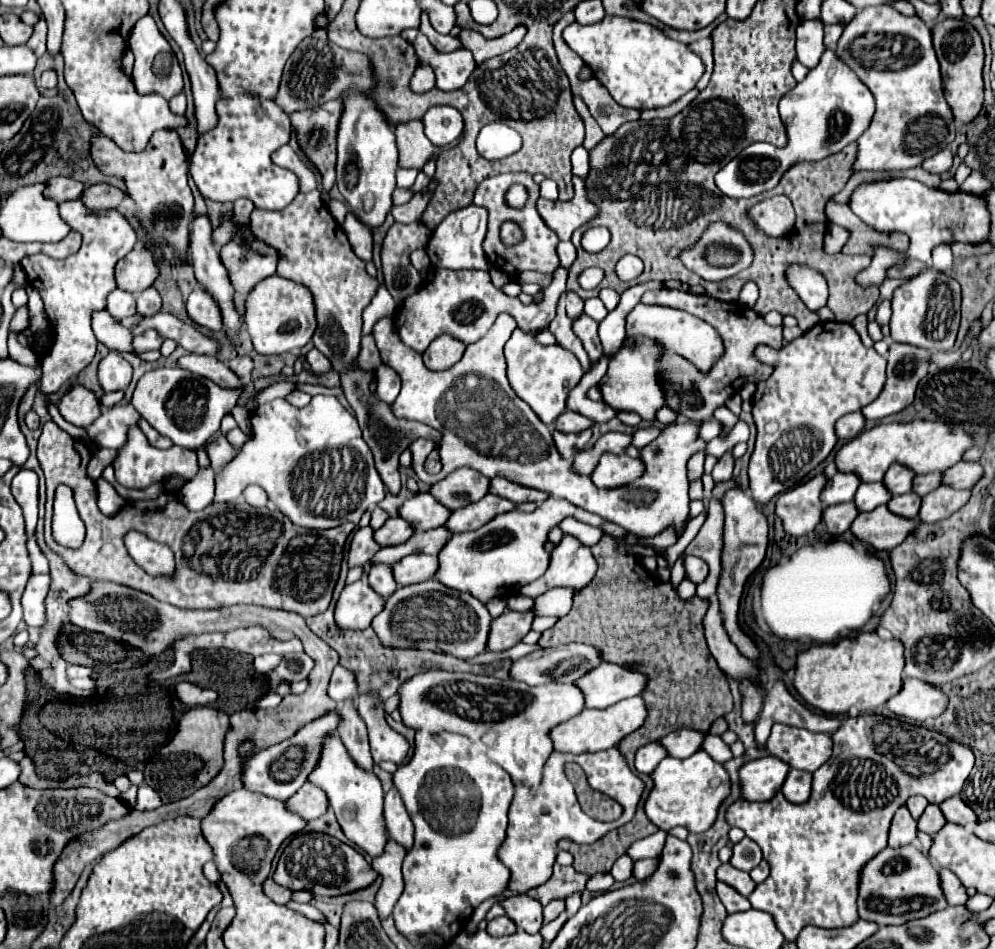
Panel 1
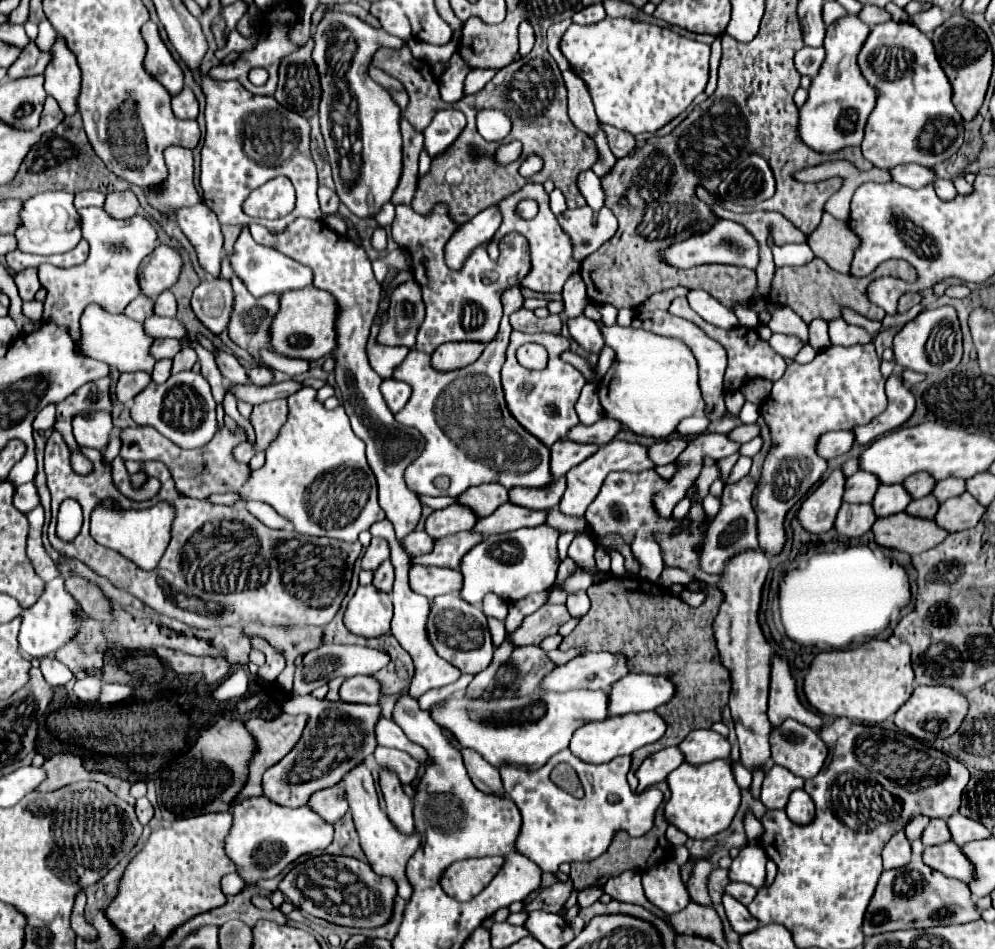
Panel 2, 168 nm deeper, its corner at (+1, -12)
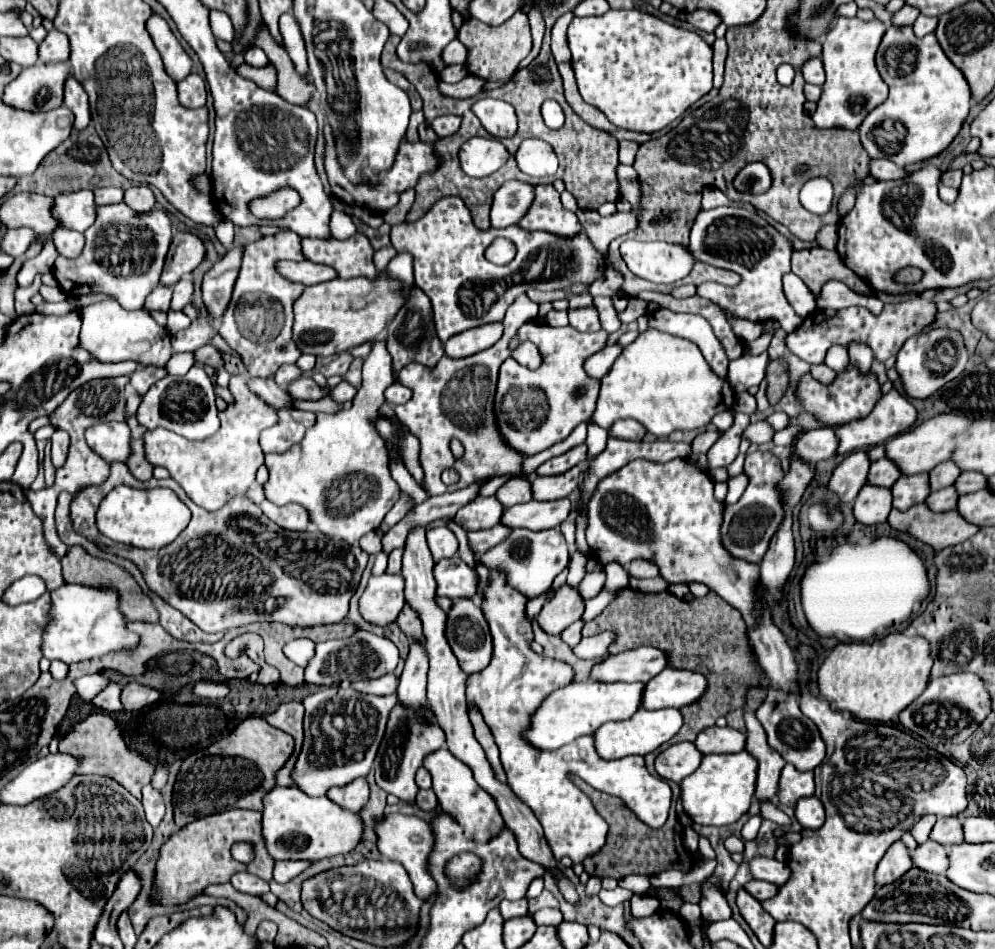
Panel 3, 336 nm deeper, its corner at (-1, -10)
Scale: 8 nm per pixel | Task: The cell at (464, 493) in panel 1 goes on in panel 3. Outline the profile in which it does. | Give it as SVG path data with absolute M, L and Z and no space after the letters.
M511 478L497 490L495 496L505 508L515 506L519 502L529 502L531 500L531 480Z

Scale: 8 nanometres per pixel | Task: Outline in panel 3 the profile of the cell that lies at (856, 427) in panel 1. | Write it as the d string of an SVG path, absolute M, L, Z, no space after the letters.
M815 428L815 430L805 432L795 448L799 450L799 456L815 464L815 462L833 458L837 454L839 440L833 428Z

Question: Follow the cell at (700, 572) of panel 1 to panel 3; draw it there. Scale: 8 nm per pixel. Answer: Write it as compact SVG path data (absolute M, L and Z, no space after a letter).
M751 452L745 458L745 472L749 476L749 486L739 498L739 502L731 504L723 510L723 524L721 524L721 542L723 548L733 556L753 564L759 564L763 554L767 552L771 536L777 532L779 522L783 518L783 508L779 502L779 490L775 488L777 482L783 478L779 460L771 452Z

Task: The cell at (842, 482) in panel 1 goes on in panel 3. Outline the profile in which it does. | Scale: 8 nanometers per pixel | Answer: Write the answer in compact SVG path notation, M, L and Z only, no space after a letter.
M881 458L871 464L869 474L867 474L867 484L891 488L899 476L901 476L899 468L889 458Z

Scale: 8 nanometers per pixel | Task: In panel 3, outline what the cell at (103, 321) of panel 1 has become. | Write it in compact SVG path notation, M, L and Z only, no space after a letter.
M103 300L81 308L81 334L79 346L87 350L99 362L123 362L133 360L141 366L165 366L171 358L171 336L167 328L161 328L147 310L123 310L115 300Z

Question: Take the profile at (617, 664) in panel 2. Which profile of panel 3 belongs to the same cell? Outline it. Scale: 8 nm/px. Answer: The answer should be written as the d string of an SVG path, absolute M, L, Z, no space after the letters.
M651 646L633 648L621 654L609 654L605 660L593 664L589 672L589 680L593 682L649 682L655 674L659 674L663 668L667 668L667 658L661 650Z

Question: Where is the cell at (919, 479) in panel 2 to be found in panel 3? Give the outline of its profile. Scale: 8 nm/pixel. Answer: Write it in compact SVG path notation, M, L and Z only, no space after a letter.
M943 462L939 466L935 466L931 472L929 472L929 484L931 484L931 490L941 490L941 488L947 488L955 482L955 478L961 474L961 470L953 464L953 462Z

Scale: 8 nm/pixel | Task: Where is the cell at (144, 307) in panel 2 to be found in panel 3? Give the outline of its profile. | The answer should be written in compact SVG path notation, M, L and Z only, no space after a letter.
M157 286L147 298L145 298L145 310L169 310L169 300L171 300L171 288L167 286Z

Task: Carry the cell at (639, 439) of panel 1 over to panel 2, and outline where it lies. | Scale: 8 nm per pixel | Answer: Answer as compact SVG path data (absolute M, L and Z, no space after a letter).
M677 438L677 440L669 440L669 442L657 442L649 448L649 456L655 464L671 464L673 460L677 460L677 456L687 448L689 440L687 438Z

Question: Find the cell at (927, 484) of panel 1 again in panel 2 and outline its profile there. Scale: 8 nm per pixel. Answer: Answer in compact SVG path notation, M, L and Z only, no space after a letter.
M945 478L945 480L939 480L933 494L937 496L939 502L945 502L947 498L953 498L953 496L959 496L965 492L965 480L961 478Z

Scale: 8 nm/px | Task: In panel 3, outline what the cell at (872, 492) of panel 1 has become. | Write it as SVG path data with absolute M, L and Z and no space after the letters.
M915 474L915 476L901 476L893 486L893 508L897 510L907 510L913 504L919 504L927 498L929 494L929 482L927 474Z

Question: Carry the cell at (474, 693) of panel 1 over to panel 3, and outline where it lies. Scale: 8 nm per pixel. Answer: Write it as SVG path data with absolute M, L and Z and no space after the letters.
M571 682L551 692L537 710L529 716L529 726L523 740L539 750L561 748L579 736L593 734L601 724L611 720L625 720L639 708L639 698L645 684L603 684L603 682Z

